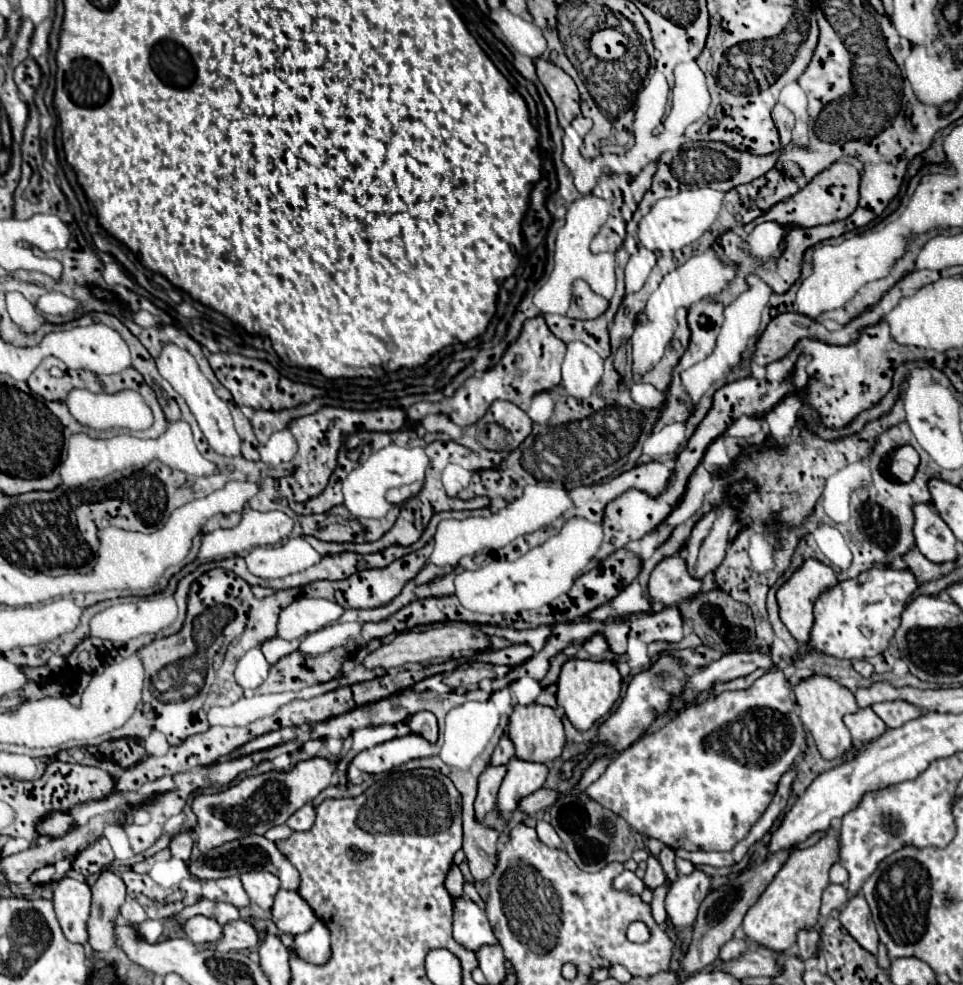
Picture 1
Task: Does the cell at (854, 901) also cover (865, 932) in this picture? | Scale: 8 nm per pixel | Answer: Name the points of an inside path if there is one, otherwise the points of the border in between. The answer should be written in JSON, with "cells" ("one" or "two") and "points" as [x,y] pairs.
{"cells":"one","points":[[853,917]]}

